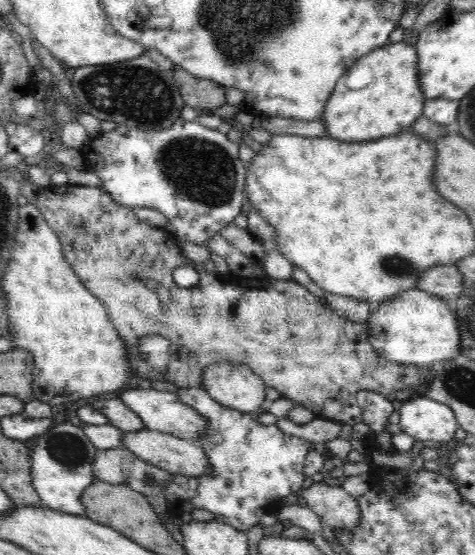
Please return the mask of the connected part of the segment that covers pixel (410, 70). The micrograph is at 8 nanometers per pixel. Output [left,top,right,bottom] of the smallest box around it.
[322,43,426,142]

